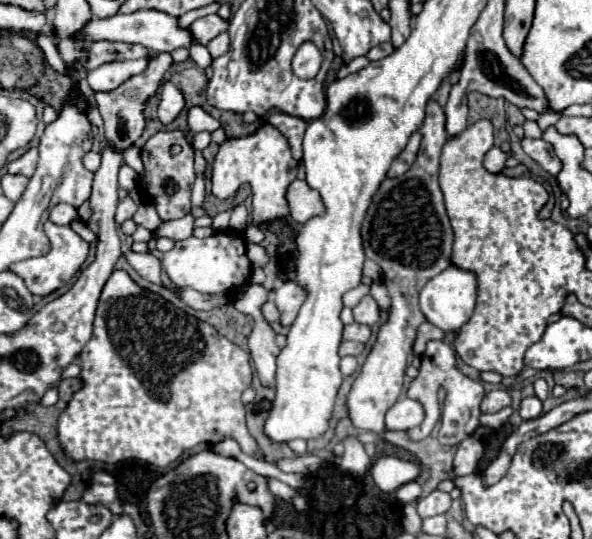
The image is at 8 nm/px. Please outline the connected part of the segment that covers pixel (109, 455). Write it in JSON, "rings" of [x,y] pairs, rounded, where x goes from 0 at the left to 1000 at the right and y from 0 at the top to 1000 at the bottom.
{"rings":[[[196,499],[186,518],[179,521],[172,547],[169,547],[169,562],[162,573],[162,592],[159,592],[159,622],[155,629],[145,636],[145,644],[135,655],[135,677],[139,677],[139,707],[142,718],[135,725],[128,725],[128,733],[118,740],[115,755],[108,759],[108,766],[98,777],[98,818],[101,829],[108,833],[111,848],[122,855],[142,855],[142,852],[159,852],[159,855],[176,855],[176,859],[199,859],[199,855],[213,855],[213,852],[233,852],[253,863],[267,863],[267,866],[280,866],[291,855],[297,855],[314,833],[331,829],[334,822],[355,822],[361,826],[365,818],[378,814],[378,811],[395,811],[409,837],[436,848],[432,840],[432,822],[422,811],[419,796],[416,796],[416,759],[409,748],[409,725],[426,711],[426,685],[422,685],[422,659],[399,644],[395,636],[389,636],[382,625],[375,625],[358,603],[334,596],[331,588],[314,584],[307,573],[301,573],[297,566],[291,566],[287,558],[280,558],[274,547],[264,547],[243,532],[236,532],[209,499]]]}

